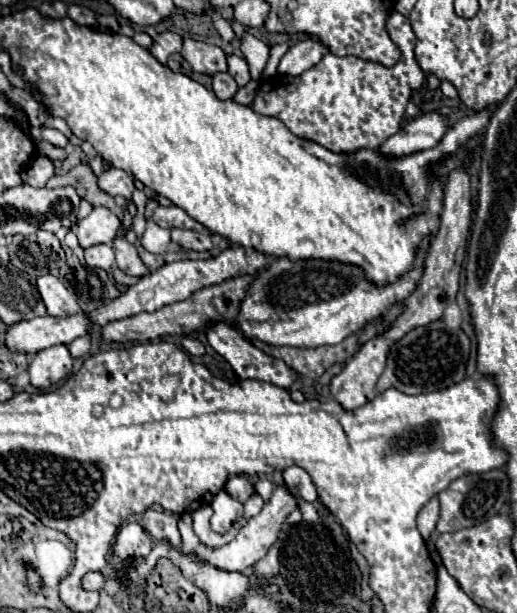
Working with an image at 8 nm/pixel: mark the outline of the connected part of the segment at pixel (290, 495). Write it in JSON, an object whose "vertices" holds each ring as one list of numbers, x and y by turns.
{"vertices":[[278,486,270,498,268,504,264,504,262,512,254,518,248,520,248,524,238,532,238,536,228,542,226,546,218,548,218,550,212,550,210,556,208,556,208,562,214,566,214,568,220,568,220,570,226,570,226,572,244,572,246,568,250,568,256,560,260,560,268,548,272,544,278,542,278,532,284,524,284,520,288,518,288,514,296,508,296,496,294,496,296,490,288,488,288,486]]}

